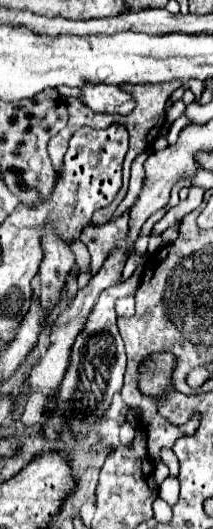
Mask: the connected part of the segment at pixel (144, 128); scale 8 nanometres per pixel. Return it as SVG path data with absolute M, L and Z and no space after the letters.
M173 80L173 82L169 82L169 84L143 84L143 86L125 84L125 86L121 86L121 88L123 88L125 92L129 92L129 94L135 98L135 102L137 102L135 110L133 110L129 116L113 114L113 124L121 124L121 126L125 126L127 132L129 132L129 152L127 152L125 162L123 162L123 188L119 190L117 198L115 198L107 208L97 210L97 212L93 214L93 224L105 224L105 222L109 222L109 218L111 218L113 212L115 212L115 208L117 208L117 206L121 204L121 200L125 198L127 188L129 188L129 170L131 170L131 162L135 160L137 154L141 154L143 150L147 150L147 146L151 144L151 140L155 140L155 138L159 136L159 130L161 130L161 126L163 126L163 122L165 122L165 104L167 104L169 96L171 96L179 86L181 86L181 84L179 84L177 80Z

